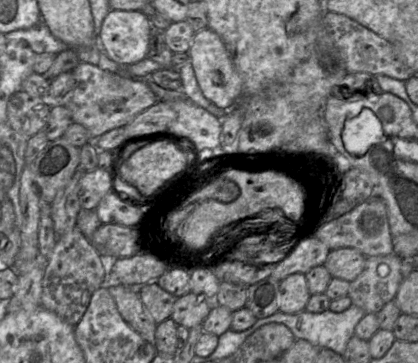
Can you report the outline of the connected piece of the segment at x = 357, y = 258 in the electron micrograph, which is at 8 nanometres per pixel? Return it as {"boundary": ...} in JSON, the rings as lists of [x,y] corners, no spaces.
{"boundary":[[[339,248],[330,251],[323,265],[332,278],[352,282],[363,271],[366,258],[355,248]]]}

